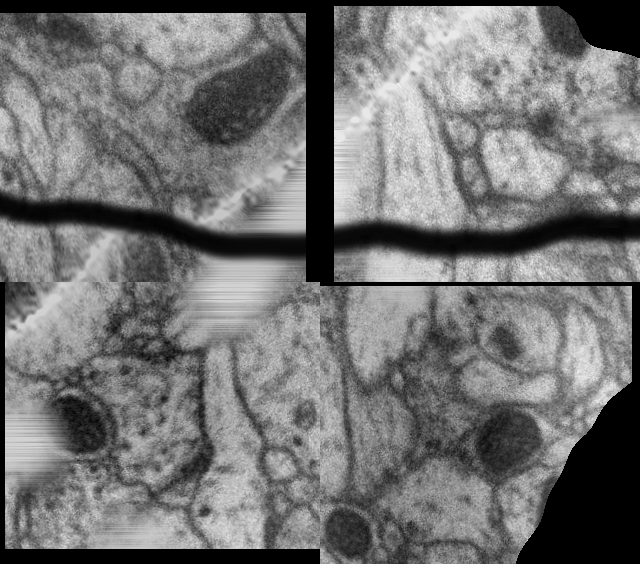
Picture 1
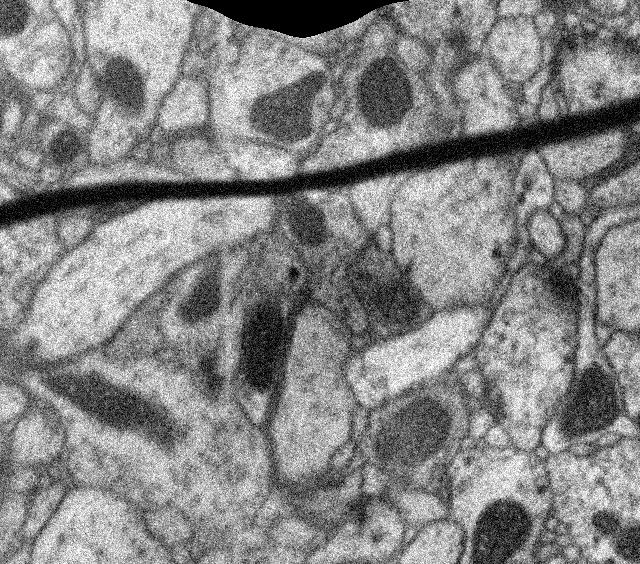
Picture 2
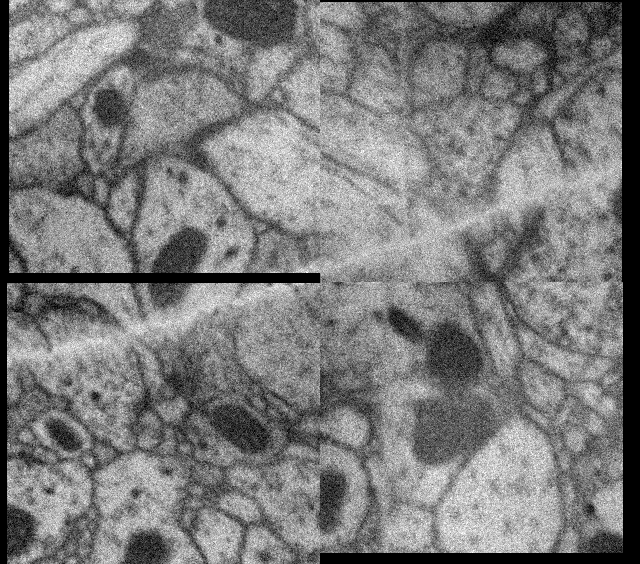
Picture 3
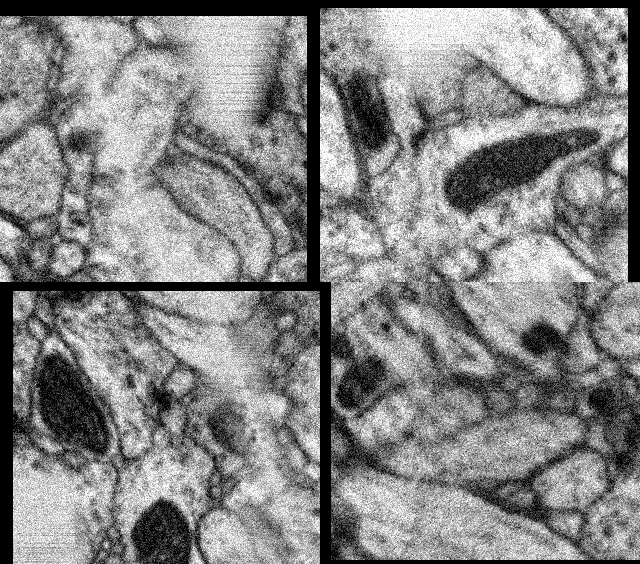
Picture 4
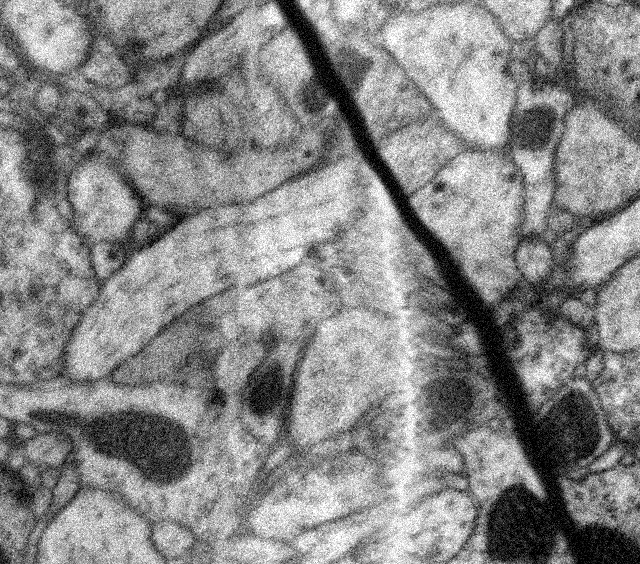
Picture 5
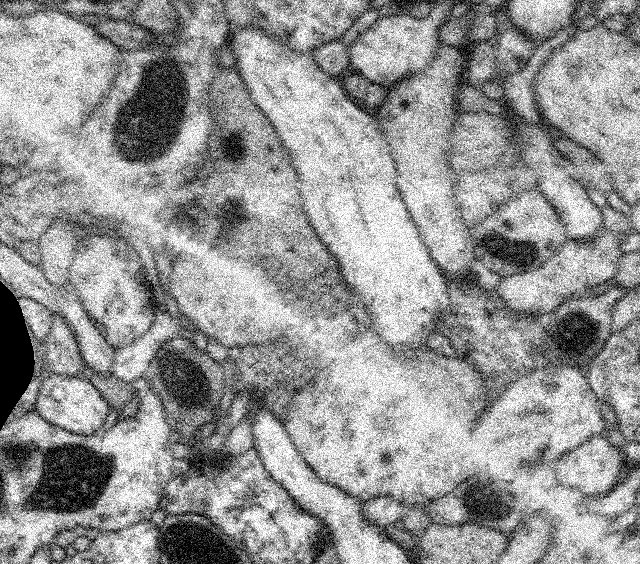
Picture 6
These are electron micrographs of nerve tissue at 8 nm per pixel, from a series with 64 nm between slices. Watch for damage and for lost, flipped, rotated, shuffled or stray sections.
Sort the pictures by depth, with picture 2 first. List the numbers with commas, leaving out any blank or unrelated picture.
2, 4, 5, 6, 1, 3

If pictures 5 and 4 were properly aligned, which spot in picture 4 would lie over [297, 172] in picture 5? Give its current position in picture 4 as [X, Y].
[360, 456]

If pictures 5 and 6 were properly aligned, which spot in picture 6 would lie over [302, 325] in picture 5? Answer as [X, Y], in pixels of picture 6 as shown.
[255, 249]

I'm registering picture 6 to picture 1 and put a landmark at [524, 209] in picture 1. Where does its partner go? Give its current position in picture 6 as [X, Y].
[424, 83]

